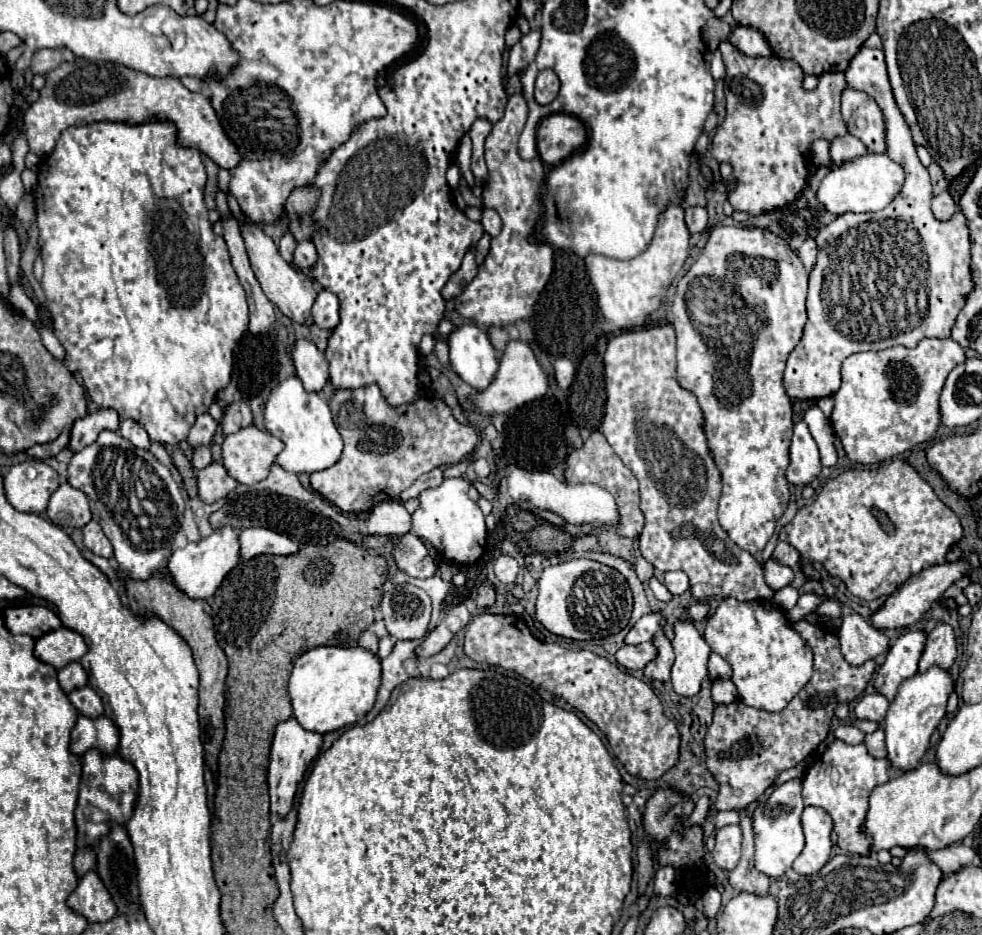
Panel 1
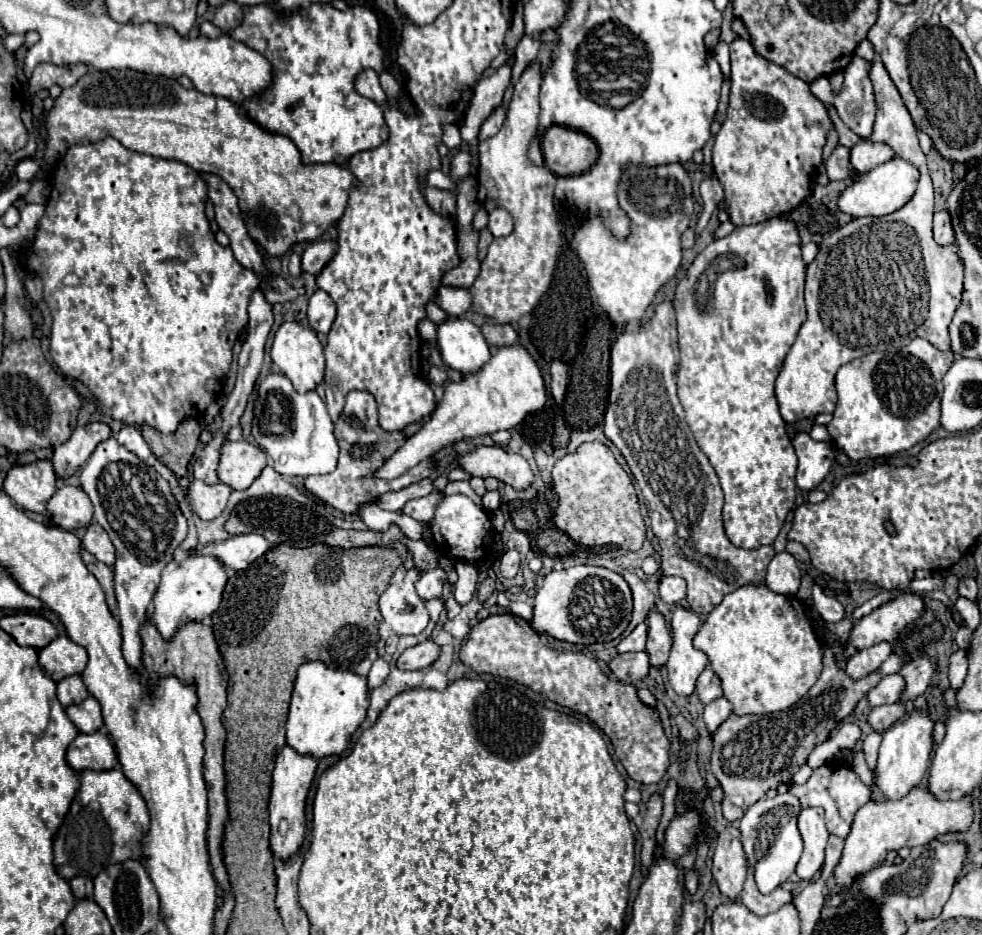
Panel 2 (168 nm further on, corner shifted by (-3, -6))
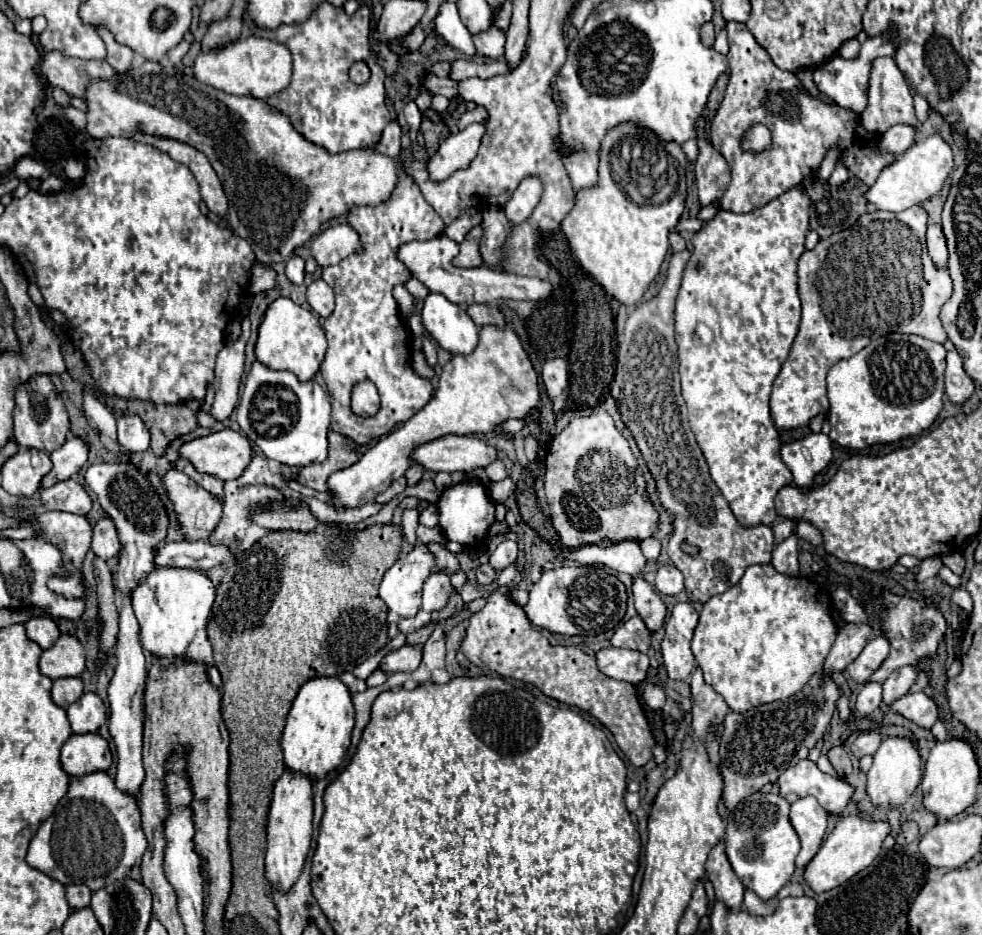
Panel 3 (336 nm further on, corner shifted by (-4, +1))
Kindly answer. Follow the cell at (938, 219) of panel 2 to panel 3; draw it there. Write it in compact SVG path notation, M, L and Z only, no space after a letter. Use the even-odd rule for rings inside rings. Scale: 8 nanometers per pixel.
M939 225L927 227L927 251L933 265L937 265L937 269L947 267L947 245L945 245L945 235Z

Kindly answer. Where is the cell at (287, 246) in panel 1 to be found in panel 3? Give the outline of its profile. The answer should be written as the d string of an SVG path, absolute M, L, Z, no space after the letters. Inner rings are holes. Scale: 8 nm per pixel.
M291 257L287 261L287 279L295 285L301 285L305 279L305 261L301 257Z

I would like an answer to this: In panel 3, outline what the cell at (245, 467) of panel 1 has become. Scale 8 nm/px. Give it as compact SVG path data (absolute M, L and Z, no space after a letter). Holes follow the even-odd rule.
M221 429L215 433L209 433L205 437L197 437L193 441L187 441L179 447L179 457L189 461L199 473L209 473L217 479L237 479L245 467L251 461L251 443L245 435L233 431L233 429Z

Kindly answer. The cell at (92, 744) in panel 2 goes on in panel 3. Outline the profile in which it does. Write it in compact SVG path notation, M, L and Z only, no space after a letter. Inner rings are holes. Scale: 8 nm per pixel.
M99 733L71 735L61 749L61 767L67 775L81 777L85 773L107 771L113 763L109 743Z

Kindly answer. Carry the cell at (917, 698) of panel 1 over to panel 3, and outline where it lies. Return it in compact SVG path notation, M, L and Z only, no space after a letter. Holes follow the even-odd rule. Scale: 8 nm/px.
M889 737L881 743L879 751L873 755L873 765L867 771L867 797L877 809L893 809L903 805L921 781L921 757L919 749L907 737Z

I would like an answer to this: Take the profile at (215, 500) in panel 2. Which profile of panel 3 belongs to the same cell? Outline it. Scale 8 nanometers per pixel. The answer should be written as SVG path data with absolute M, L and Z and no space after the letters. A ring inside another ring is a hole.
M167 469L167 473L161 475L161 483L163 483L163 489L169 495L169 501L173 503L173 509L175 509L175 515L177 515L177 523L179 523L179 533L187 541L197 541L197 539L207 541L209 533L213 533L213 529L217 527L217 521L221 519L223 505L211 493L207 493L195 481L191 481L179 469Z

